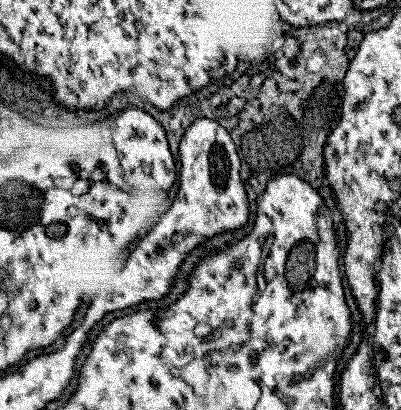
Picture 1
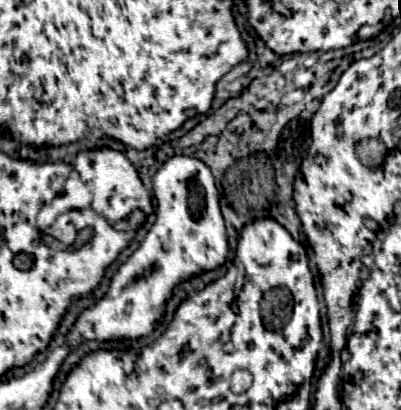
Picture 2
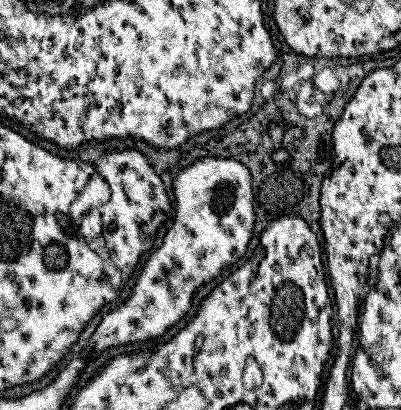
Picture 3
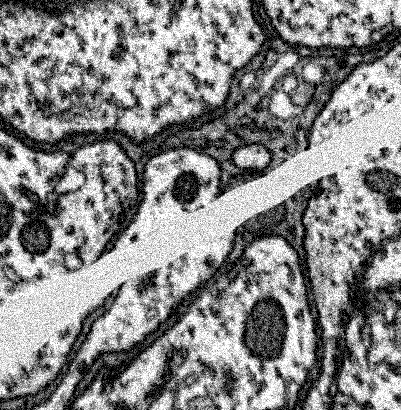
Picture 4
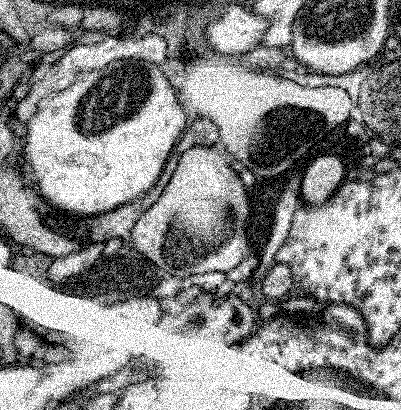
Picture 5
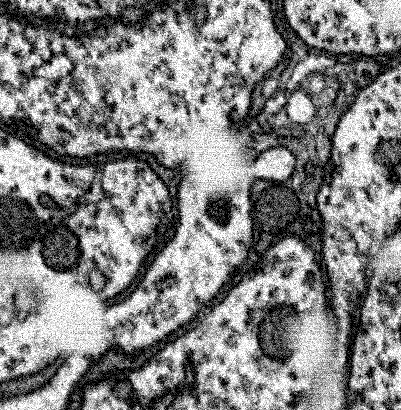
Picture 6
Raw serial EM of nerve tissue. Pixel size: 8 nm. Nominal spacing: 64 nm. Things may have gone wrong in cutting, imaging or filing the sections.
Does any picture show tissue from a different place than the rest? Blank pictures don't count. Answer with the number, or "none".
5

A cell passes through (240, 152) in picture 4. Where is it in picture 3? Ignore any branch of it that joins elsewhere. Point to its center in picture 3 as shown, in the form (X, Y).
(282, 157)

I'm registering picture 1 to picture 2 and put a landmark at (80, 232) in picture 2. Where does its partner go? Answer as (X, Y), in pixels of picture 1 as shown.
(110, 207)

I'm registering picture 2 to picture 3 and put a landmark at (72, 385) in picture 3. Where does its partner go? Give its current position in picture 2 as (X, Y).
(60, 375)

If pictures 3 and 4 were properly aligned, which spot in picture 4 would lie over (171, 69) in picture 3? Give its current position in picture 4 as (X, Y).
(151, 58)

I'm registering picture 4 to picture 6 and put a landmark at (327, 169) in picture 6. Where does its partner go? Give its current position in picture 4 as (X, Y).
(313, 189)

